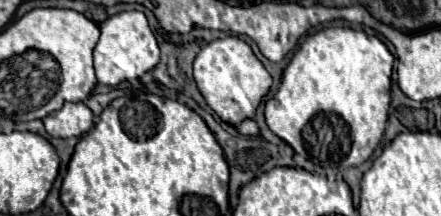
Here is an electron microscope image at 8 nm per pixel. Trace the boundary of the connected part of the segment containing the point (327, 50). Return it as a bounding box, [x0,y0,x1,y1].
[266,27,394,170]

